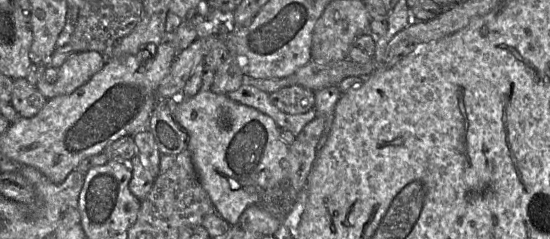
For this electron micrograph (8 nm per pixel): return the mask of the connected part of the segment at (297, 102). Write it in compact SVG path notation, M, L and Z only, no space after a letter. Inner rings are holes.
M290 85L269 93L271 102L287 114L306 113L315 105L315 92L300 85Z

